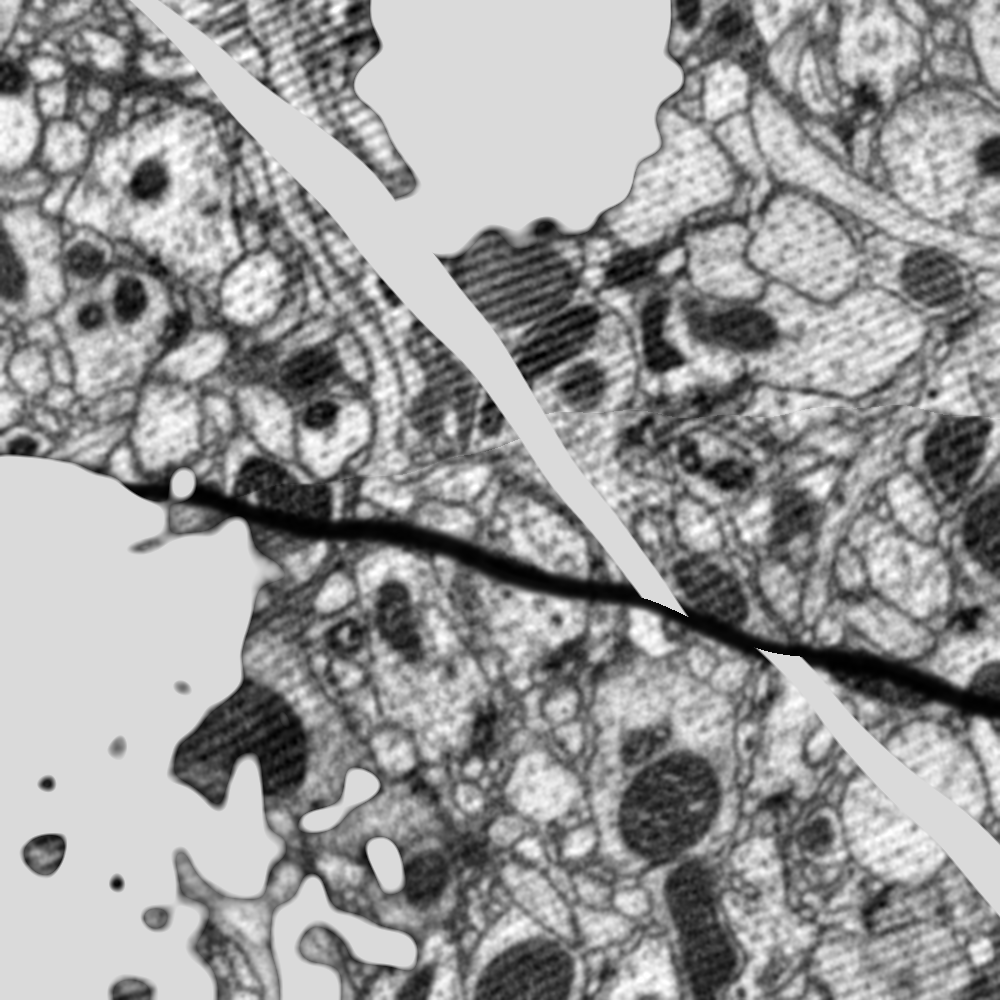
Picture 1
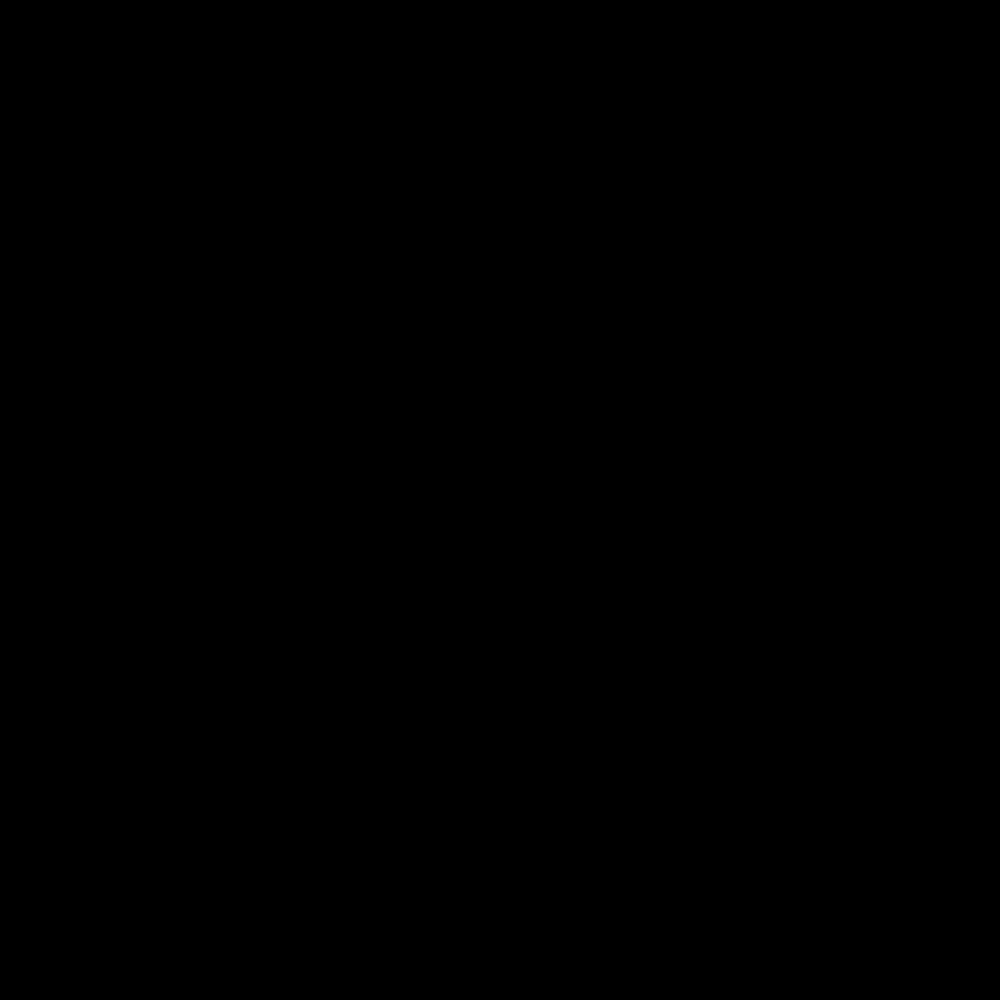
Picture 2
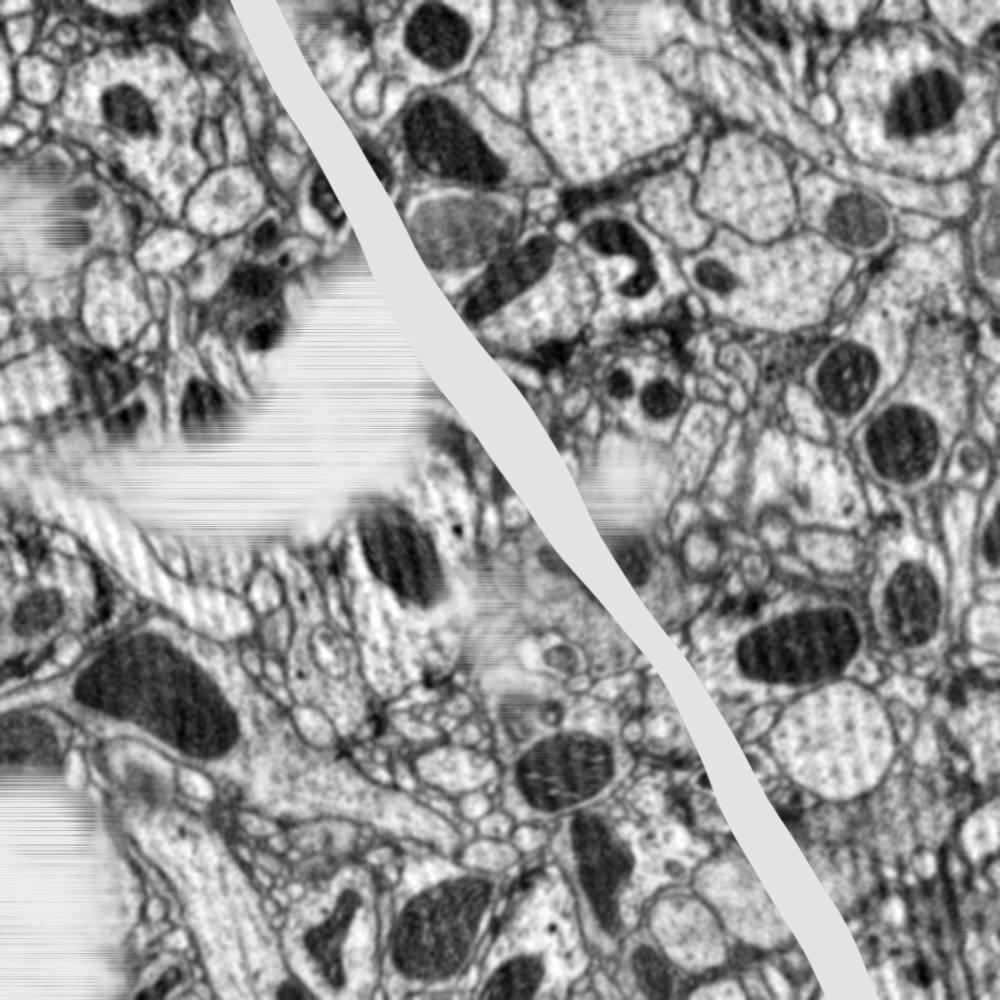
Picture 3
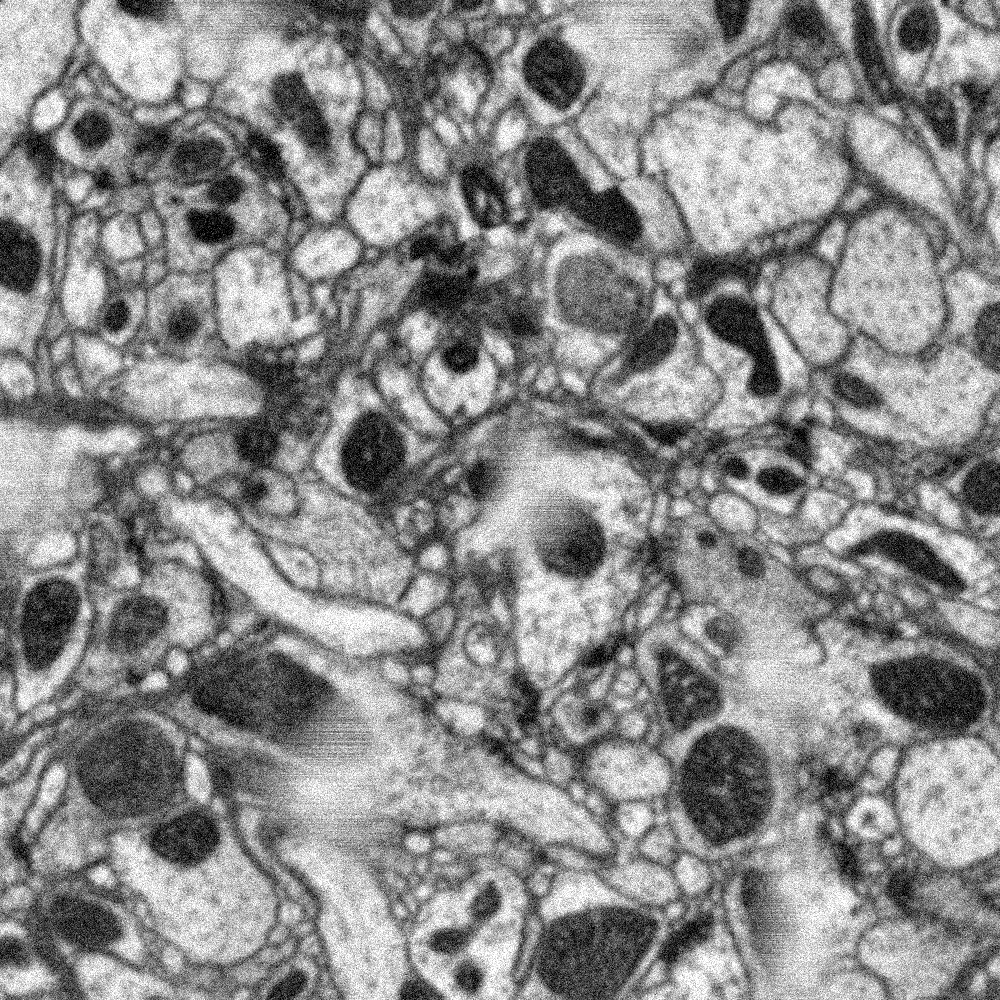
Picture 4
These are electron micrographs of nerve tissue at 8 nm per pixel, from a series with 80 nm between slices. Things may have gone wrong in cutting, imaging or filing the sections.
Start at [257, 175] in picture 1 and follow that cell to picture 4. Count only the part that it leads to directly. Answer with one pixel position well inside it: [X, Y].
[394, 145]

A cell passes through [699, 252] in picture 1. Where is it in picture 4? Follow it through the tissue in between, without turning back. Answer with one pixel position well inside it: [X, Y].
[800, 303]

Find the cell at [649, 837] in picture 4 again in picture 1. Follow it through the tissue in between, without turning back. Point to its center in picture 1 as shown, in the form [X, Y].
[598, 895]

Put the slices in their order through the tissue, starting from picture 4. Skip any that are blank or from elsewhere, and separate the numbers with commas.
4, 3, 1

